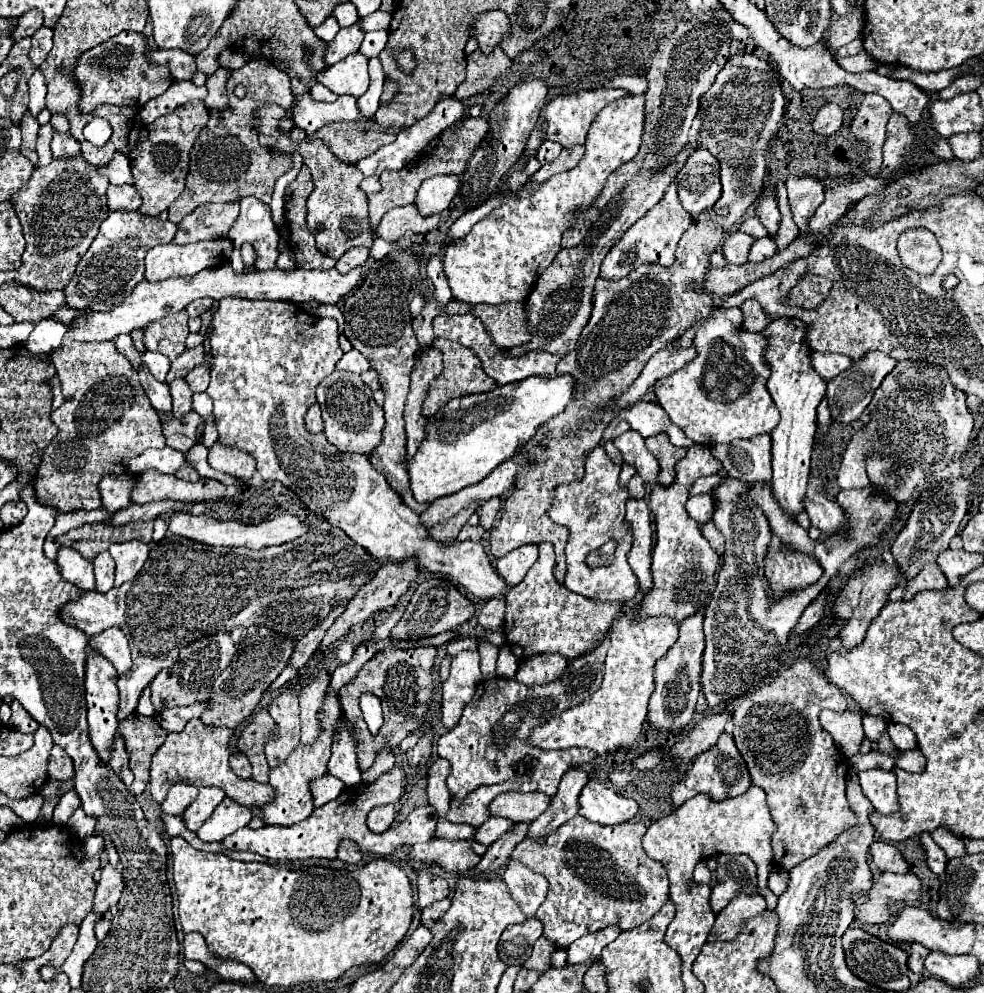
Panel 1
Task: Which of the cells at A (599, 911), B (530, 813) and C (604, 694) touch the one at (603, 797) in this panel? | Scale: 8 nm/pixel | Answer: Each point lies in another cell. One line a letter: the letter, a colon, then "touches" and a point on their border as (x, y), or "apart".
A: touches (601, 823)
B: apart
C: apart

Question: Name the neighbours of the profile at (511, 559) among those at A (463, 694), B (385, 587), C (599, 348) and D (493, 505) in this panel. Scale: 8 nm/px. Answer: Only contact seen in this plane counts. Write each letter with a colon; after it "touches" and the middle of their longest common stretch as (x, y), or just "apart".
A: apart
B: apart
C: touches (518, 547)
D: apart

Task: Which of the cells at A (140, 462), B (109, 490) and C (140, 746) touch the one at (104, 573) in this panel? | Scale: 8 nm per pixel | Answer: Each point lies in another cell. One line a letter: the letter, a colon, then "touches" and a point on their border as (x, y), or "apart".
A: apart
B: apart
C: apart

